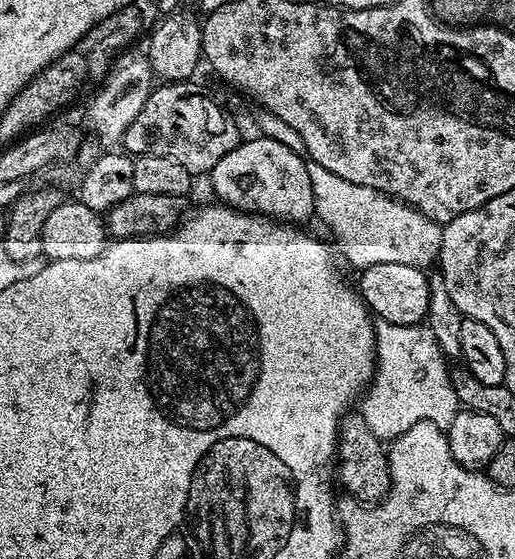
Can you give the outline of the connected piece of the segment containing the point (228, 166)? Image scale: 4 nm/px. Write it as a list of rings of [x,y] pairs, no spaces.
[[[254,135],[251,141],[243,140],[235,149],[228,151],[216,167],[212,167],[208,174],[210,185],[219,202],[229,205],[243,213],[253,213],[260,217],[268,217],[279,223],[302,223],[309,217],[315,216],[314,196],[312,195],[312,179],[308,179],[307,158],[296,155],[296,151],[288,151],[284,143],[271,137]]]

